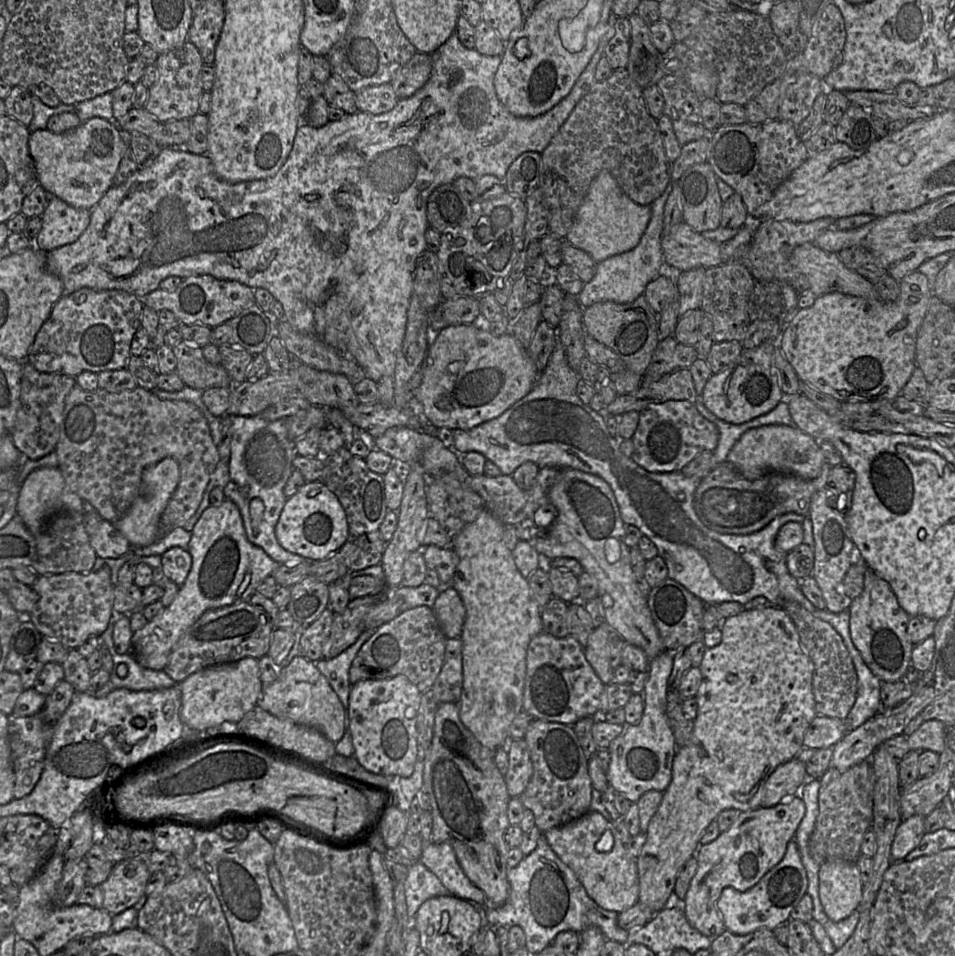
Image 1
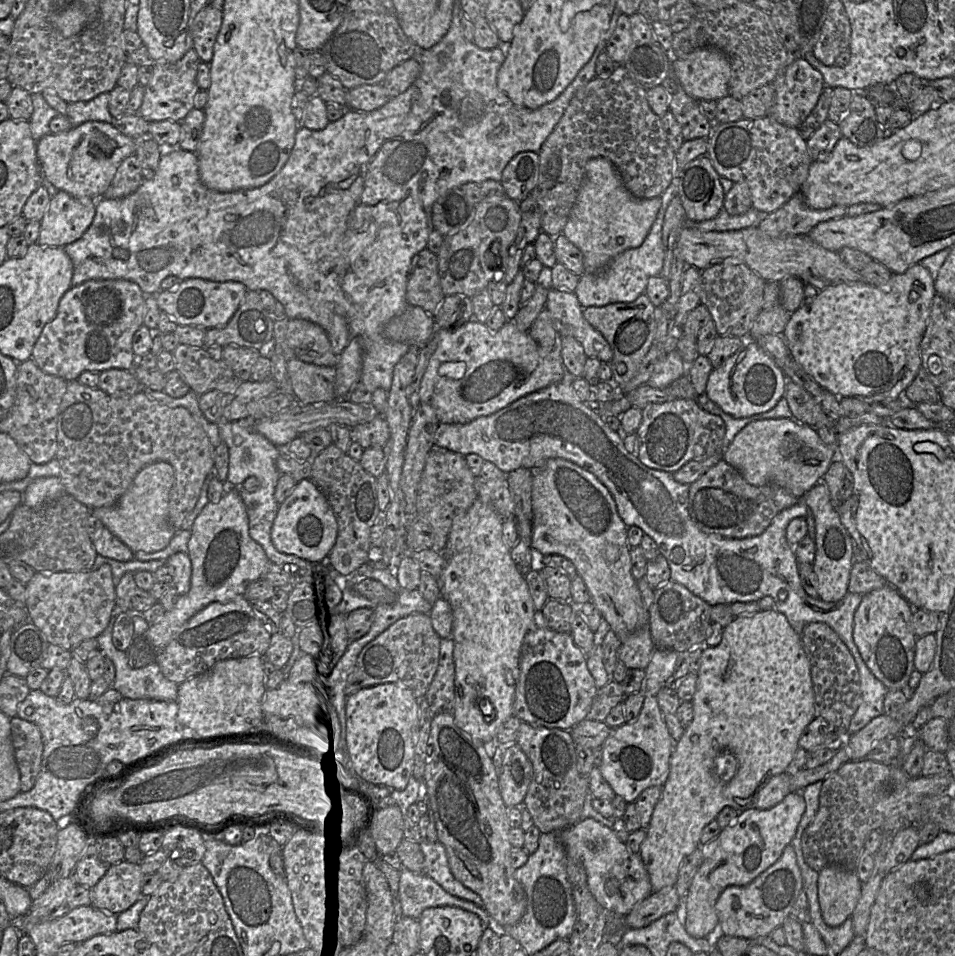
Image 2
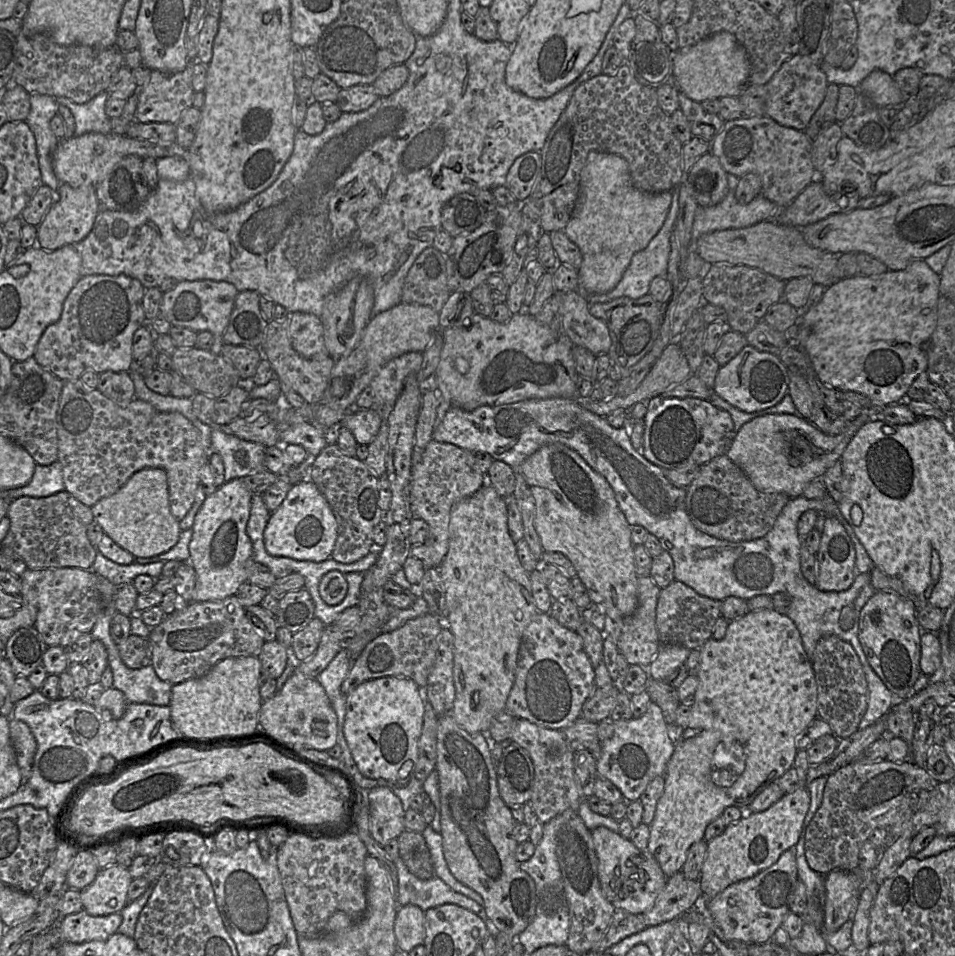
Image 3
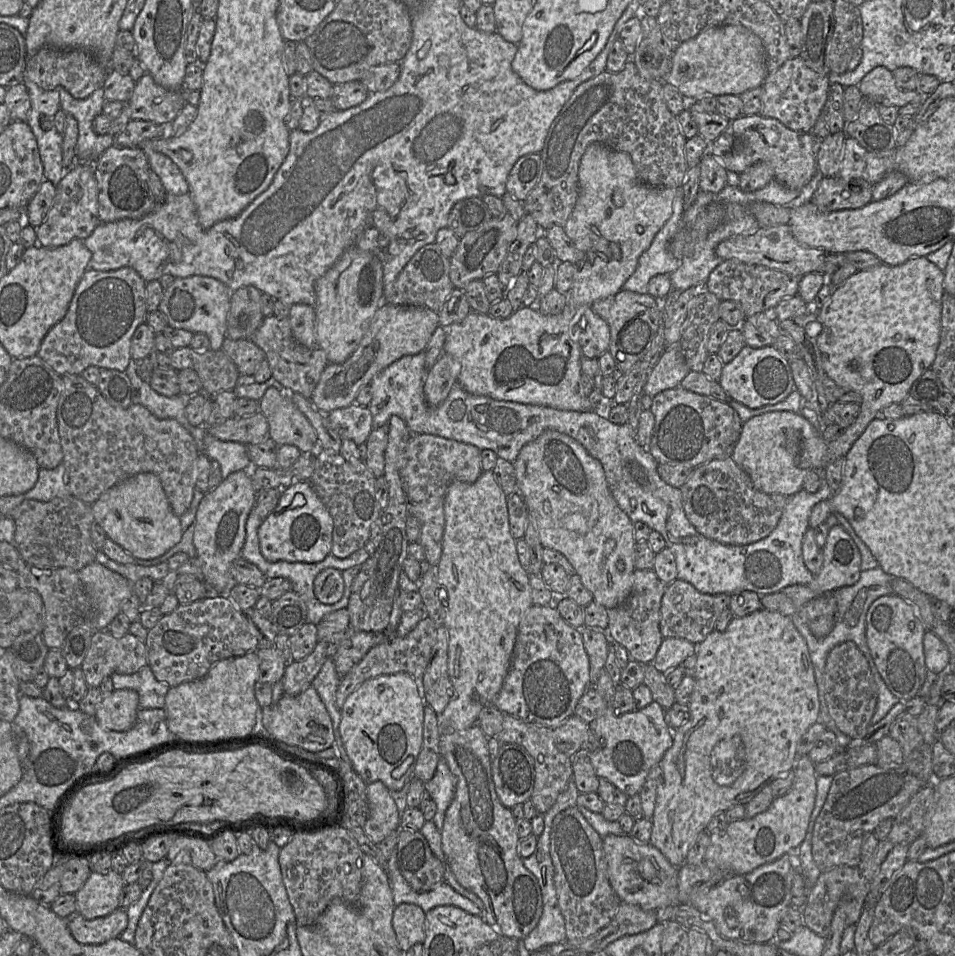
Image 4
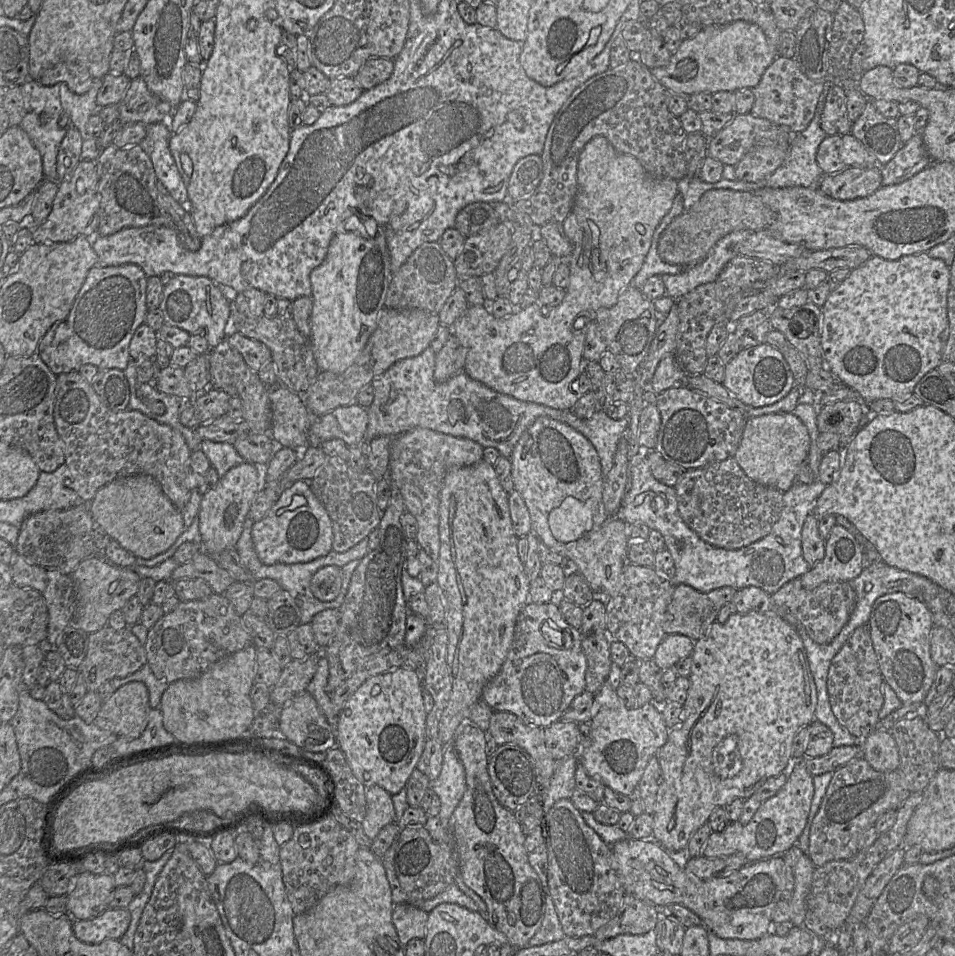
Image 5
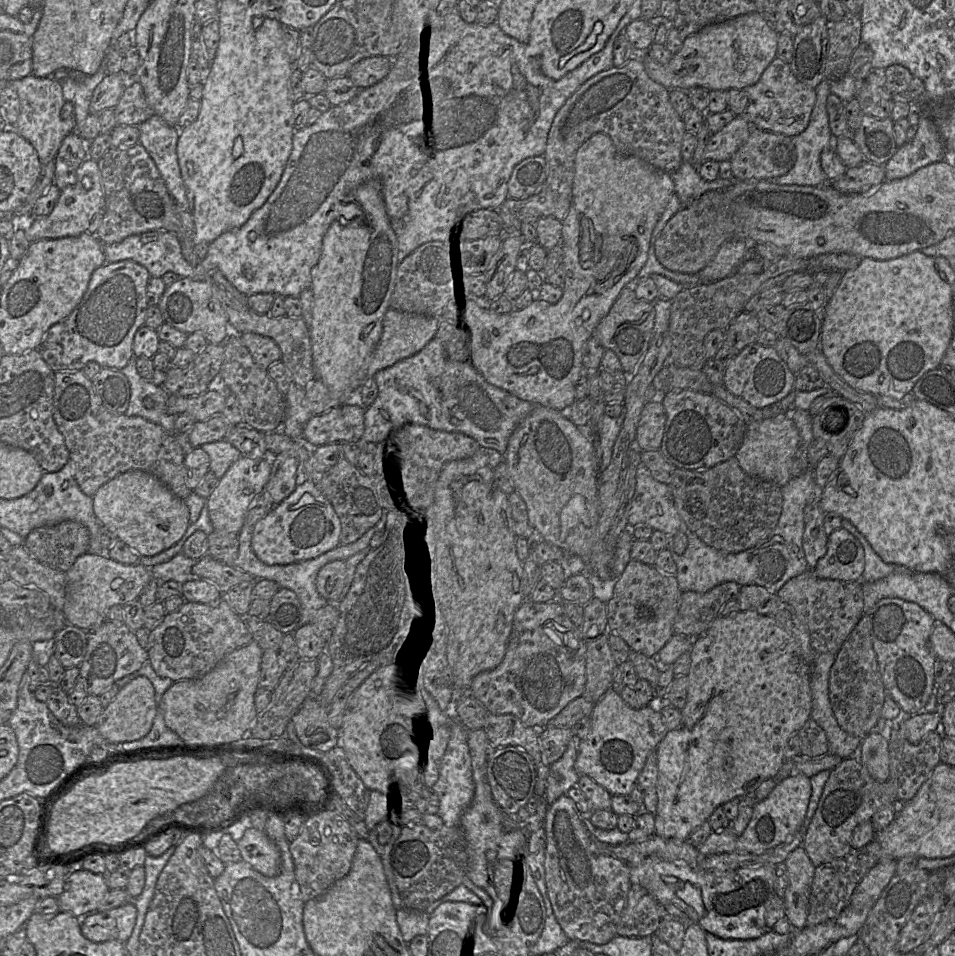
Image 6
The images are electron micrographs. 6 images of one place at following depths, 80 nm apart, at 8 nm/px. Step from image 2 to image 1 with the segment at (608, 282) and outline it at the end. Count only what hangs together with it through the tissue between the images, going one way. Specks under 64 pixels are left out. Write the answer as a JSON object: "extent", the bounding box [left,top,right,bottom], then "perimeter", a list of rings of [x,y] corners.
{"extent":[577,178,680,309],"perimeter":[[[680,178],[676,181],[671,180],[663,194],[650,204],[651,218],[639,244],[632,250],[613,255],[597,264],[593,279],[585,283],[582,291],[577,295],[584,309],[597,302],[633,302],[644,294],[649,282],[660,275],[665,275],[667,264],[664,262],[661,246],[661,239],[664,235],[664,209],[674,183],[678,183],[679,180]]]}

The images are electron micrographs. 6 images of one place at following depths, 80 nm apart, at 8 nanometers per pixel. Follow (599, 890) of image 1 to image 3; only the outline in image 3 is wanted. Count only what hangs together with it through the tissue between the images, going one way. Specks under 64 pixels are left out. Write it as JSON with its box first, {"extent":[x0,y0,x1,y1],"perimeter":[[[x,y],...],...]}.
{"extent":[591,826,668,914],"perimeter":[[[604,826],[591,830],[591,833],[598,858],[598,878],[607,900],[616,909],[632,914],[644,914],[650,910],[668,880],[654,856]]]}

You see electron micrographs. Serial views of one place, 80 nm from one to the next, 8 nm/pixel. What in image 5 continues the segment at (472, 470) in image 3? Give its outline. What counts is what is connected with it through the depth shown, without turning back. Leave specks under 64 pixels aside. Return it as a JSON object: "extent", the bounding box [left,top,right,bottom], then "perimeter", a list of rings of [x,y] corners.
{"extent":[389,427,483,564],"perimeter":[[[420,427],[403,432],[391,440],[389,476],[401,491],[406,511],[411,513],[418,523],[418,546],[437,564],[440,551],[440,491],[444,477],[451,468],[471,466],[479,462],[483,449],[473,440]]]}

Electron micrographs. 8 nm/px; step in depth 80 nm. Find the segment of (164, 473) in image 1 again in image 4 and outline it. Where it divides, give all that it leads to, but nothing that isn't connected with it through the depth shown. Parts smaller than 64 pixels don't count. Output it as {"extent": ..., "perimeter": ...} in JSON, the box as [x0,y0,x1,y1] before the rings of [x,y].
{"extent":[91,473,184,560],"perimeter":[[[139,473],[117,483],[102,493],[91,504],[91,508],[95,522],[102,527],[107,537],[137,559],[149,560],[162,556],[181,540],[184,532],[180,517],[171,510],[161,481],[153,473]]]}

